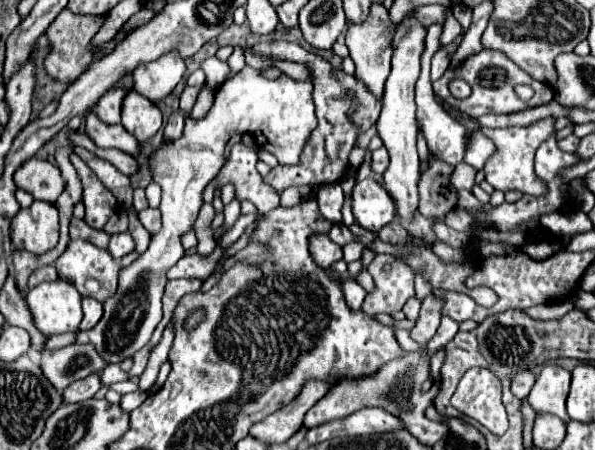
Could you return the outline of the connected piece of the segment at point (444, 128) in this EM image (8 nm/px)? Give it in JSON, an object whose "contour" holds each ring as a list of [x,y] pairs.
{"contour":[[[436,22],[428,28],[428,34],[426,34],[426,50],[422,54],[422,72],[420,72],[420,78],[416,82],[416,106],[418,106],[416,118],[420,122],[420,128],[422,128],[422,134],[426,138],[428,150],[438,160],[446,160],[450,166],[456,166],[458,162],[462,162],[462,156],[464,156],[464,150],[466,150],[466,128],[462,124],[458,124],[454,118],[450,118],[444,112],[444,108],[436,102],[434,90],[432,90],[432,80],[430,80],[430,58],[440,48],[440,44],[438,44],[440,32],[442,32],[442,24]]]}

